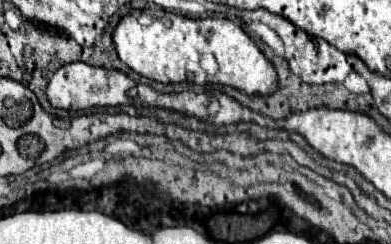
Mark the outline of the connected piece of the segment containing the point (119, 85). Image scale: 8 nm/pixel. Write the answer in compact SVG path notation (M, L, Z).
M72 62L56 70L52 80L48 82L46 96L54 108L66 108L66 110L88 110L96 106L122 106L126 104L126 98L128 98L126 92L130 86L136 86L136 82L118 70L104 70L104 68L88 66L84 62Z

